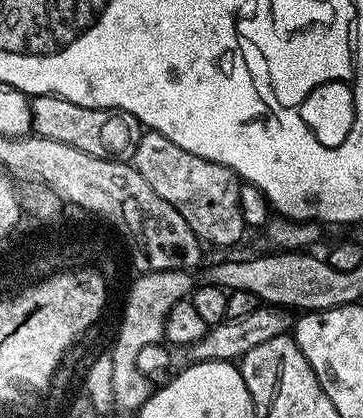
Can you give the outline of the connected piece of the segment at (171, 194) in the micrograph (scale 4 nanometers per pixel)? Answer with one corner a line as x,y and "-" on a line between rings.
148,130
142,131
139,146
135,150
131,163
139,170
139,174
143,174
147,186
151,186
151,190
155,190
159,198
163,198
163,202
171,202
171,206
175,206
175,210
183,214
187,226
191,226
197,239
206,245
218,244
221,248
229,248
232,244
239,243
241,235
247,232
243,214
239,210
242,181
227,166
219,162
211,162
207,158
199,158
199,154
191,154
191,150
183,150
183,146
175,146
175,142
171,142
171,138
167,138
162,132

